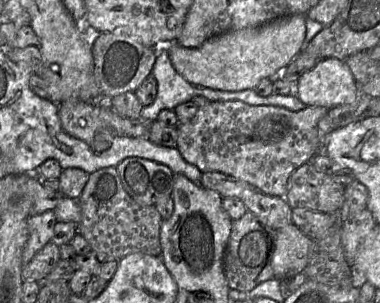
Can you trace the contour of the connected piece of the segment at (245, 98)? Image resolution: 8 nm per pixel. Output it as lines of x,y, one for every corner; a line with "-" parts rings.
161,46
157,48
157,57
152,69
151,77
157,82
157,95
153,103
144,106
140,119
146,122
157,121
157,117
162,110
174,110
176,106
181,103
191,101
195,97
203,97
209,101
241,101
249,105
270,105
283,107
291,111
300,111
305,109
306,106
297,96
288,95
270,95
261,96
254,89
246,89
241,91
222,91
203,87
197,87
185,80
173,67
170,60
168,46

